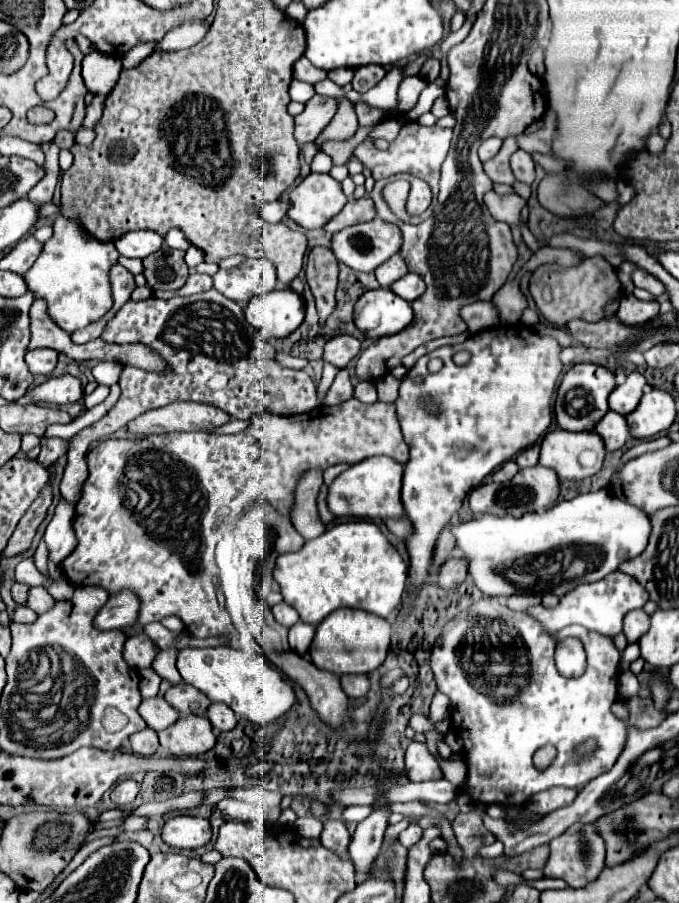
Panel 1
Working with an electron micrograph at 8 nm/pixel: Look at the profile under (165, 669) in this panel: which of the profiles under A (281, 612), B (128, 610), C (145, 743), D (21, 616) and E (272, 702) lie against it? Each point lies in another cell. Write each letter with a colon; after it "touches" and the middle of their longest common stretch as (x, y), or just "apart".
A: apart
B: apart
C: apart
D: apart
E: touches (177, 667)

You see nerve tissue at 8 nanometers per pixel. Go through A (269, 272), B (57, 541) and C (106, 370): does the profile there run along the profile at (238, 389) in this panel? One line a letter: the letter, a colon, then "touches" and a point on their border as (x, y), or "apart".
A: touches (225, 296)
B: touches (68, 502)
C: touches (119, 373)

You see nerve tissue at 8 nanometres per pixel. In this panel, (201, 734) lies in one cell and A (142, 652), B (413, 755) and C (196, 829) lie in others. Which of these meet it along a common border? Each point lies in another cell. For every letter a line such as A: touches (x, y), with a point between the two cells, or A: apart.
A: apart
B: apart
C: apart

